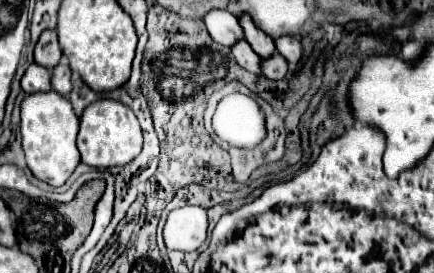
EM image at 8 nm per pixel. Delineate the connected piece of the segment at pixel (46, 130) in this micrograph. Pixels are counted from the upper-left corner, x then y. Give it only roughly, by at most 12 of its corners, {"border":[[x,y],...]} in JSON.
{"border":[[51,92],[21,104],[27,166],[63,186],[81,162],[79,118]]}

